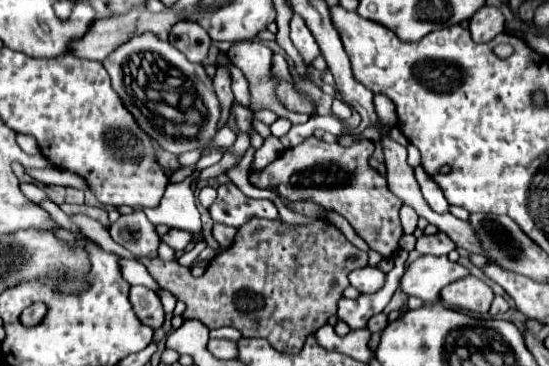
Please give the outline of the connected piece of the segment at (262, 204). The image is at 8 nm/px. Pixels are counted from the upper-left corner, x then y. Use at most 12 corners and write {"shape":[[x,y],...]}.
{"shape":[[237,187],[211,207],[213,221],[241,227],[253,217],[279,219],[269,199],[251,199]]}

